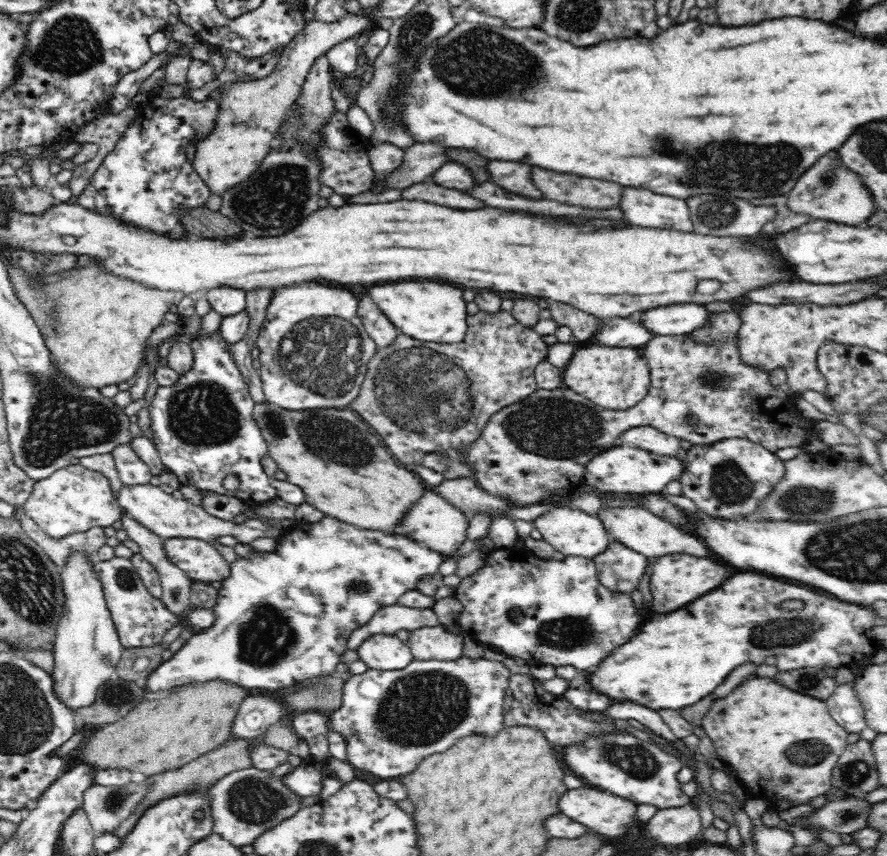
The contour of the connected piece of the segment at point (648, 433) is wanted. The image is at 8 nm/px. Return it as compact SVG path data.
M636 427L624 432L618 440L620 445L636 445L660 455L676 455L682 440L654 427Z

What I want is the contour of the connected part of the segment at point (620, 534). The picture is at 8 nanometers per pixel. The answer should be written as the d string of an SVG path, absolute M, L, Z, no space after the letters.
M622 507L622 508L606 508L606 510L597 514L602 518L604 525L613 537L614 541L618 541L635 552L640 552L643 556L650 558L660 558L666 554L679 554L686 552L692 556L704 556L708 554L708 548L704 548L704 544L690 536L690 532L682 532L681 528L676 528L674 524L666 522L663 517L656 516L646 507Z

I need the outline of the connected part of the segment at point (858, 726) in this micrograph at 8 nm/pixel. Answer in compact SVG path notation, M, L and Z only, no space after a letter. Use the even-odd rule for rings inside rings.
M851 683L838 684L825 700L832 718L847 732L862 732L867 728L862 705Z

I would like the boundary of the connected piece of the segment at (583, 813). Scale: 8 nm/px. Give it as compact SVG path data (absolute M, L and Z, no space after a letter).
M582 786L578 789L568 790L564 794L564 800L560 800L562 813L572 818L572 820L582 823L591 828L604 838L621 838L636 822L637 802L617 796L609 791L600 790L594 786Z

